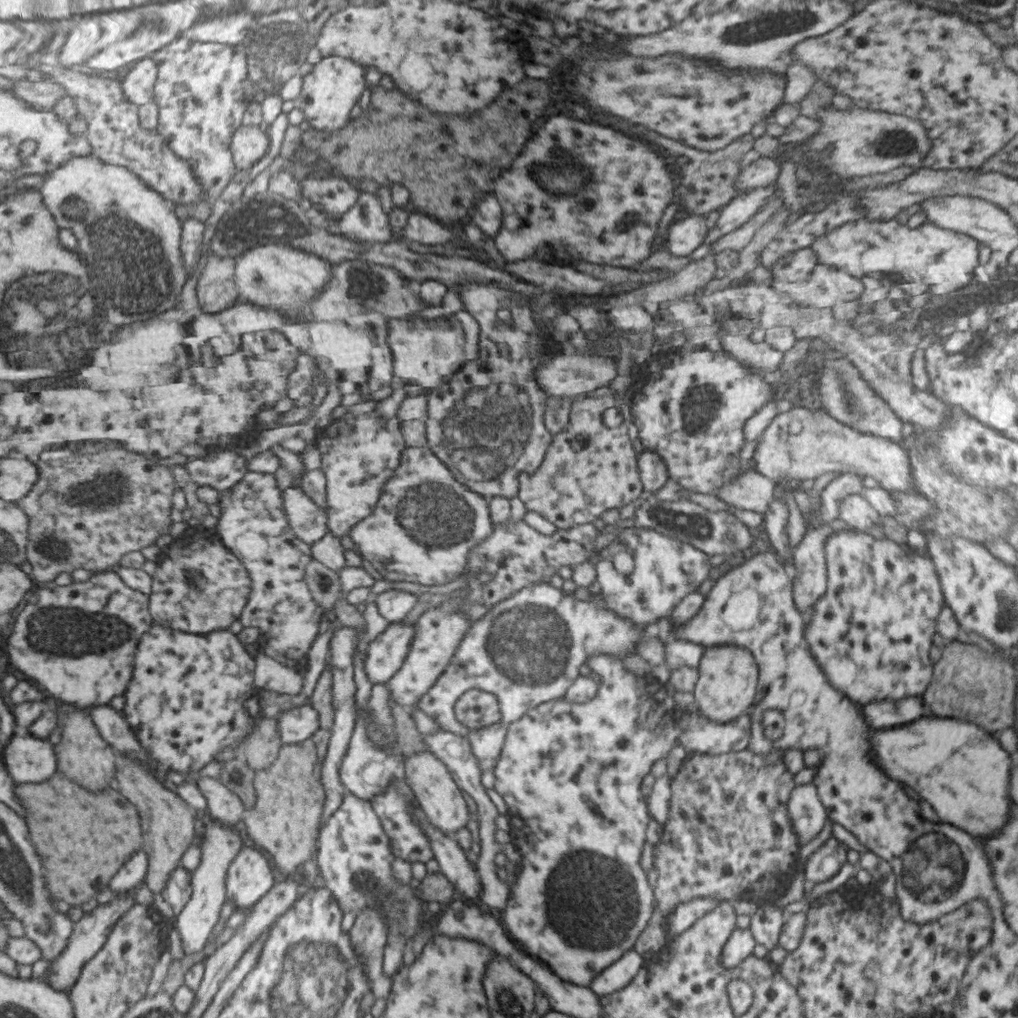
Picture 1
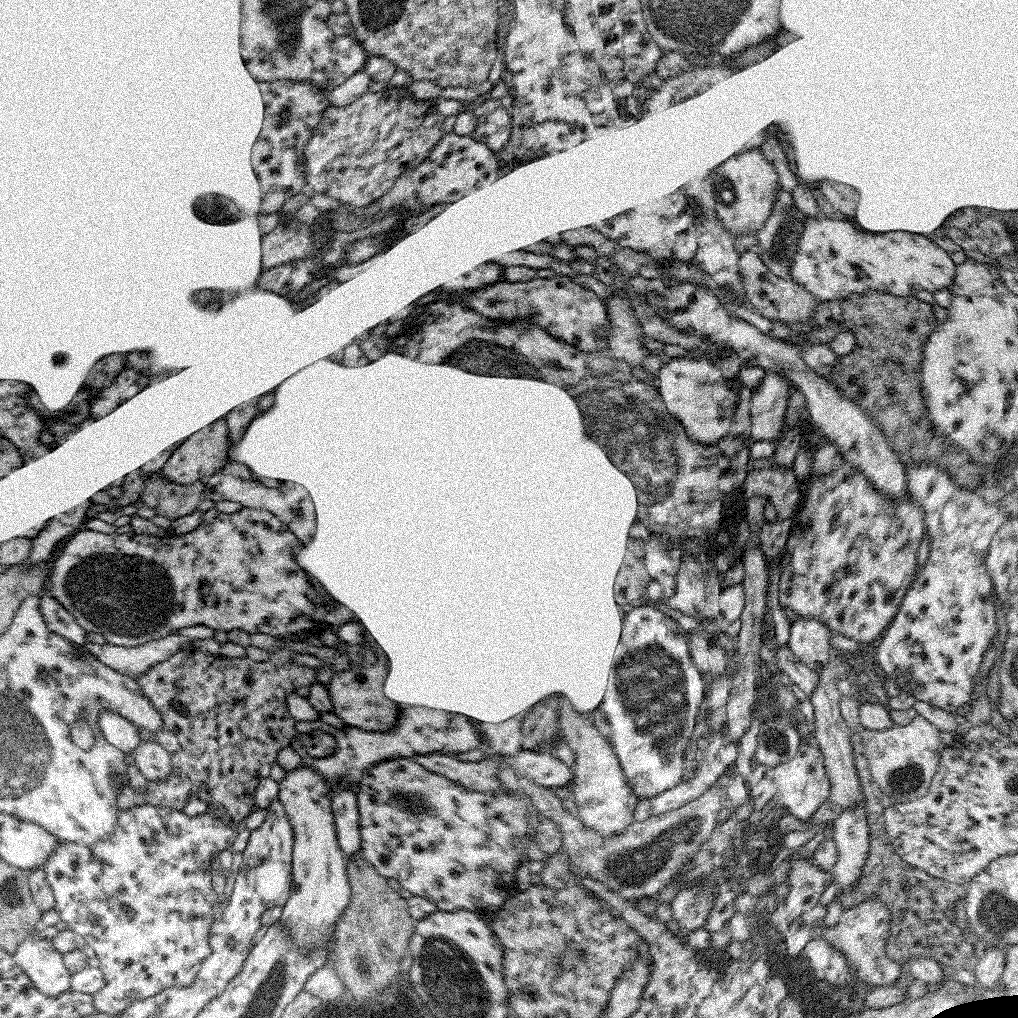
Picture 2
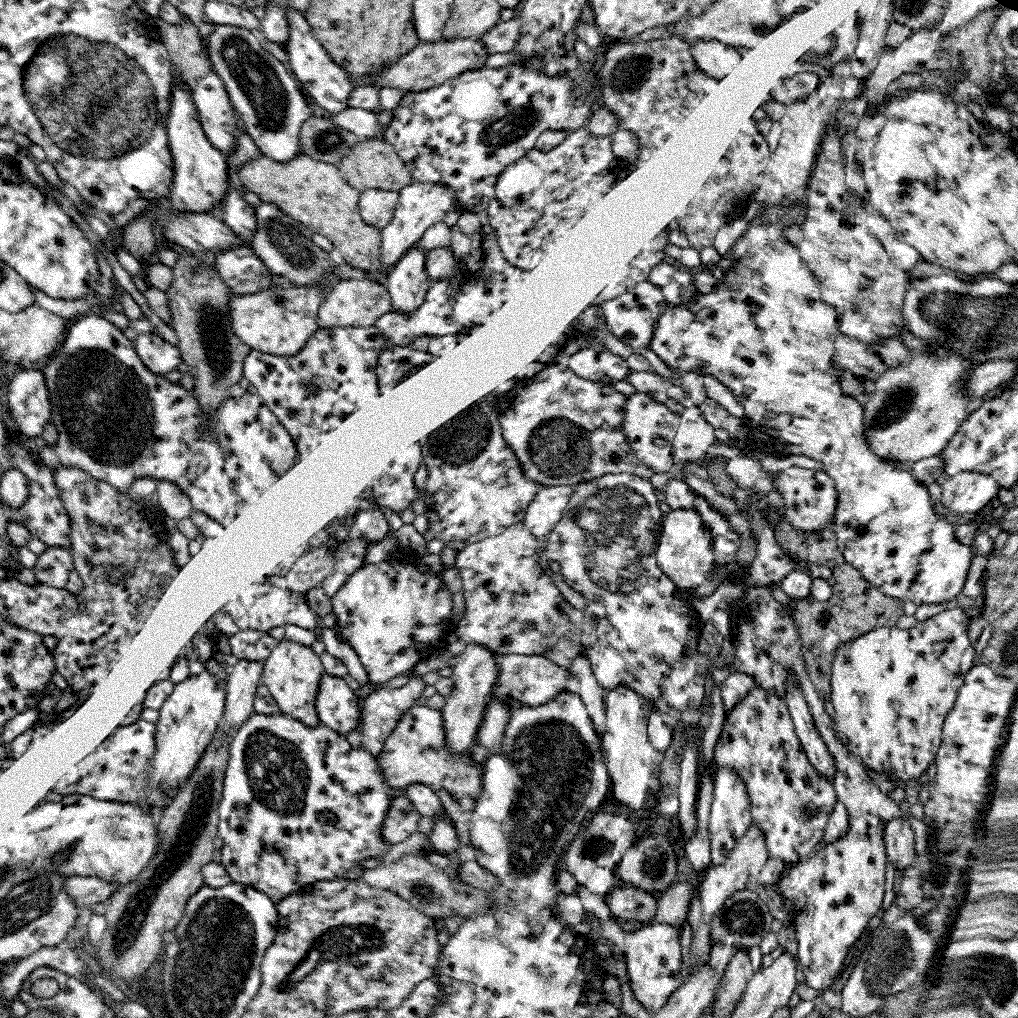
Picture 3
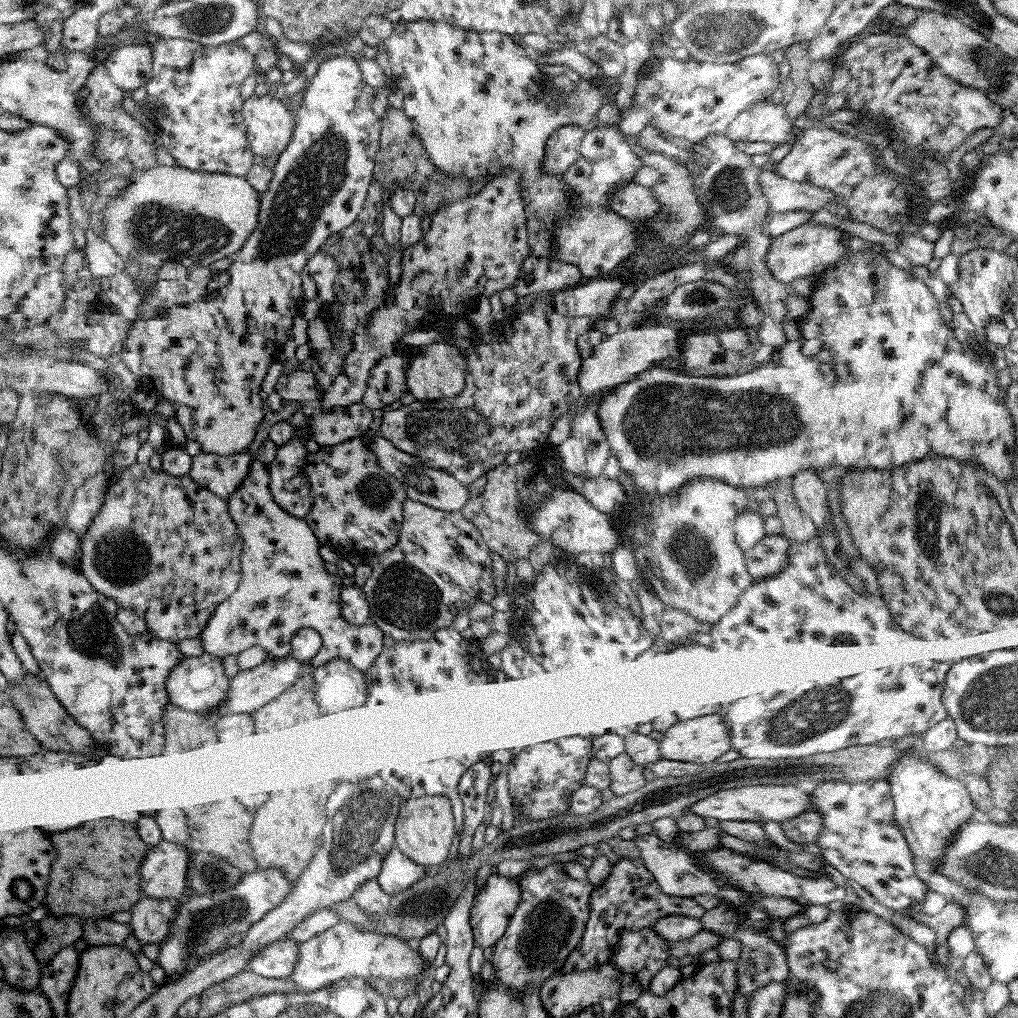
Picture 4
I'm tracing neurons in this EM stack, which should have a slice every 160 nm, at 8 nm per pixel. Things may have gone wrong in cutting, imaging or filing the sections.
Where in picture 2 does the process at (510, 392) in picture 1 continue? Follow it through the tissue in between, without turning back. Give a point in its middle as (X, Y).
(612, 449)

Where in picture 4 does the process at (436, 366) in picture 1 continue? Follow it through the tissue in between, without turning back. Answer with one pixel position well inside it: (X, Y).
(439, 371)

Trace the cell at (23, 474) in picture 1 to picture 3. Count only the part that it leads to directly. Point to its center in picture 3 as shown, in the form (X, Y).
(714, 60)

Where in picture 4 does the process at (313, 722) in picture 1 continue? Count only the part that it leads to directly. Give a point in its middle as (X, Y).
(237, 732)

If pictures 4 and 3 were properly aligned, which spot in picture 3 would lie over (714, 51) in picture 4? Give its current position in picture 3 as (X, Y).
(873, 948)

